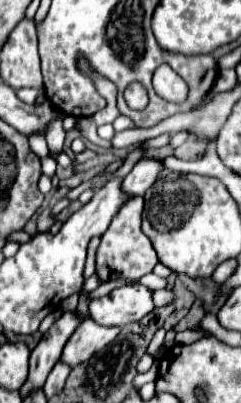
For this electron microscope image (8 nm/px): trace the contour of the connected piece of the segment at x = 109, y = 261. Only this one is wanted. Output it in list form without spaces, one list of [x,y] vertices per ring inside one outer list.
[[[133,197],[127,207],[115,215],[111,227],[101,237],[101,245],[97,249],[97,277],[105,283],[111,279],[129,279],[139,281],[143,275],[151,273],[153,267],[159,263],[157,253],[149,241],[149,237],[141,231],[141,213],[143,213],[143,197]]]

